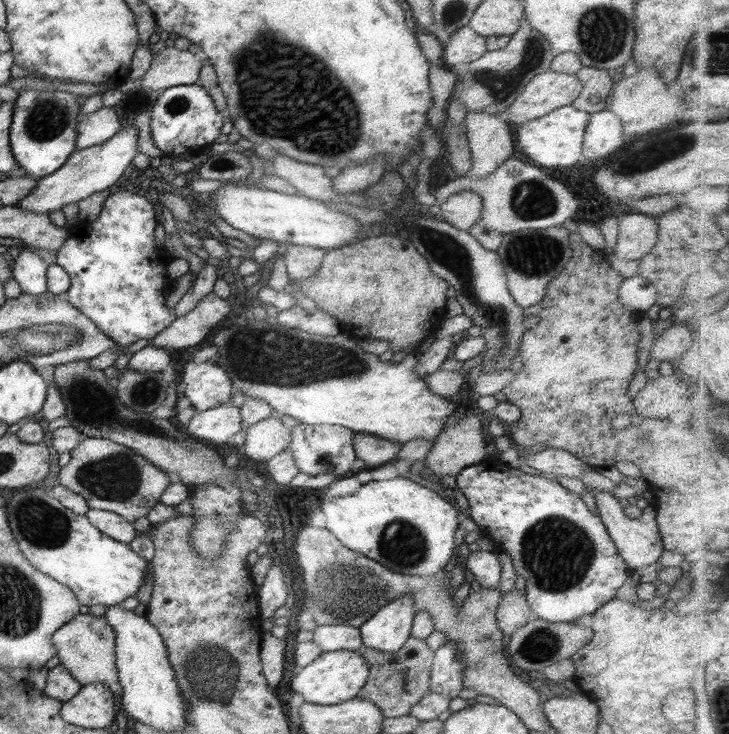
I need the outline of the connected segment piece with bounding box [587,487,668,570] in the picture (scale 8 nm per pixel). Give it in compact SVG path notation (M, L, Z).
M591 487L587 488L593 494L594 502L597 502L597 514L600 522L607 529L611 541L617 549L617 554L625 561L629 570L634 570L639 567L654 565L659 561L667 560L665 552L662 548L659 529L655 521L655 508L649 505L642 510L641 515L634 520L625 517L624 510L621 505L611 500L611 493L605 494L603 491L595 490Z

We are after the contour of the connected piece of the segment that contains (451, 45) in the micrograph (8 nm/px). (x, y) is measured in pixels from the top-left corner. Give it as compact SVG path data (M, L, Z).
M467 26L460 27L443 47L442 55L448 66L473 62L486 53L486 38L478 36Z

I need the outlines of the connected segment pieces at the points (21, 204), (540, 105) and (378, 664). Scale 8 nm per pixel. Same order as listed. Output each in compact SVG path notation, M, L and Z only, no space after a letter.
M133 123L122 126L111 138L101 144L74 150L58 170L35 182L35 188L15 205L23 211L49 214L65 204L78 202L94 192L105 190L119 181L119 177L137 154L137 129Z
M550 68L546 71L536 74L527 85L523 87L523 91L519 96L508 106L509 119L511 124L520 126L523 122L529 122L531 119L541 118L544 114L559 108L559 106L570 105L579 91L581 91L582 82L578 76L553 72Z
M409 636L400 650L393 653L383 653L369 646L362 646L358 653L368 666L368 675L355 698L375 703L381 709L383 718L407 715L409 708L428 693L434 652L431 652L421 638Z

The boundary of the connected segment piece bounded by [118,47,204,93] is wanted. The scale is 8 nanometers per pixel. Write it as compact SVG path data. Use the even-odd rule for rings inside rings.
M163 47L153 55L150 66L145 74L137 79L127 79L118 89L124 93L129 87L143 85L151 90L171 88L193 84L199 76L203 62L196 60L189 51L174 47Z

